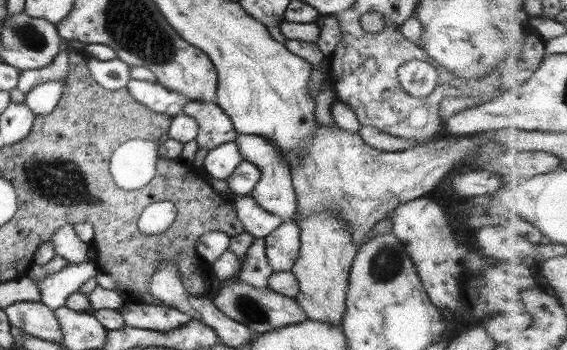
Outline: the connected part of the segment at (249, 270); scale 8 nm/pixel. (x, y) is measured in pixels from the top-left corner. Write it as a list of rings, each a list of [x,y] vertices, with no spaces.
[[[255,238],[240,262],[238,279],[254,289],[267,289],[267,279],[272,270],[264,255],[264,239]]]

